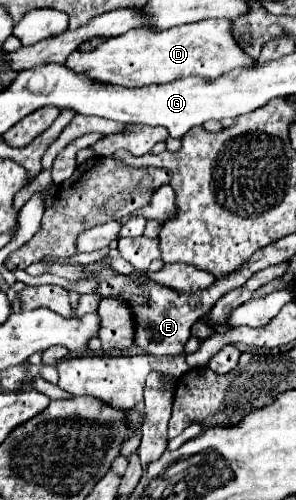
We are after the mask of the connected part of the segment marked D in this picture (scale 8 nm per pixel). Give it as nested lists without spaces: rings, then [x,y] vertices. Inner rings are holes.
[[[207,19],[169,29],[131,29],[125,35],[111,37],[95,51],[75,51],[65,61],[67,67],[83,71],[103,83],[115,83],[121,87],[145,87],[153,83],[171,83],[183,77],[199,75],[217,79],[239,67],[251,67],[255,59],[243,51],[241,41],[233,35],[229,19]]]

